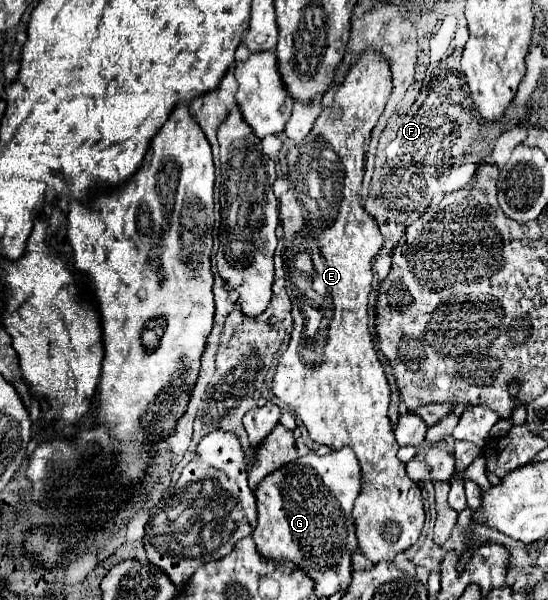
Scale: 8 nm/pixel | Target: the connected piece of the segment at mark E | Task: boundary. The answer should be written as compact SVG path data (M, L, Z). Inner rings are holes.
M366 51L356 63L354 69L348 71L344 83L338 87L338 91L334 93L334 99L328 107L322 109L320 117L316 119L312 131L308 133L308 137L304 141L300 141L294 151L288 153L286 161L288 161L288 173L290 173L290 181L292 187L286 195L280 197L282 203L282 229L284 229L284 249L282 249L282 259L284 259L284 269L286 269L286 289L290 293L292 299L292 317L294 317L294 331L290 335L290 345L288 349L282 353L280 363L276 367L276 375L272 381L272 393L284 401L288 405L288 409L292 409L296 413L296 417L302 419L302 423L306 425L310 437L316 443L324 443L330 449L342 449L342 447L350 447L362 467L362 491L354 503L354 521L356 521L356 537L358 537L358 549L362 555L366 555L374 565L378 561L392 561L398 553L404 553L410 545L414 545L422 533L424 527L424 507L422 507L422 495L420 495L420 487L406 475L404 463L396 457L398 451L398 443L394 439L392 433L392 425L388 419L388 403L390 403L390 385L386 379L386 371L378 359L378 353L374 349L374 337L370 333L370 325L368 325L368 295L370 295L370 287L372 287L372 259L374 255L380 251L382 247L382 235L380 229L376 225L376 221L362 209L360 205L360 187L362 187L362 177L364 177L364 155L370 143L370 131L374 129L374 125L378 123L378 117L384 111L384 105L390 97L390 89L392 89L392 77L390 77L390 67L388 61L384 57L380 57L378 53ZM332 151L338 157L338 163L332 163ZM296 237L310 237L318 241L318 247L306 247L306 245L296 245Z

